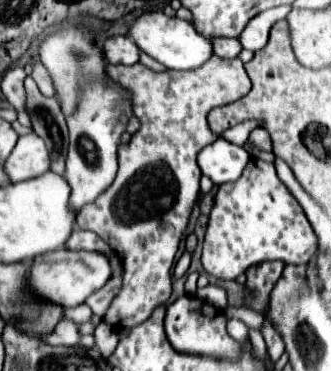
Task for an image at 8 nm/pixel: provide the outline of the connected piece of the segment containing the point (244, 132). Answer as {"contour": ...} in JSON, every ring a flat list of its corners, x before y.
{"contour":[[246,121,246,123,240,123,240,125,230,127,226,133,222,133,222,137,224,137,226,141,234,143,234,145,244,145,244,143,248,141,248,135,250,135,250,131,252,131,254,127,258,127,258,123,254,123,254,121,248,123,248,121]]}

